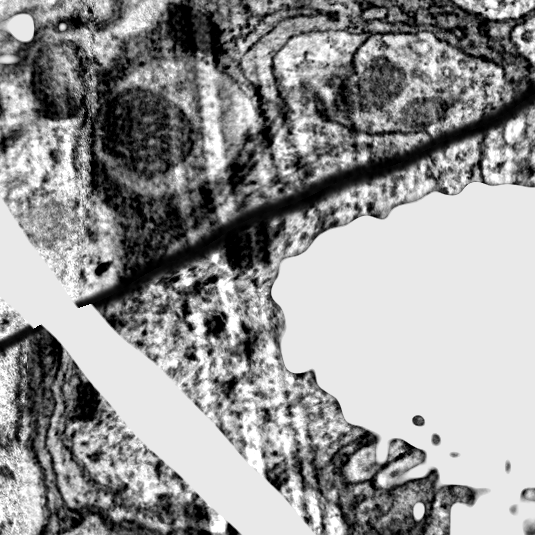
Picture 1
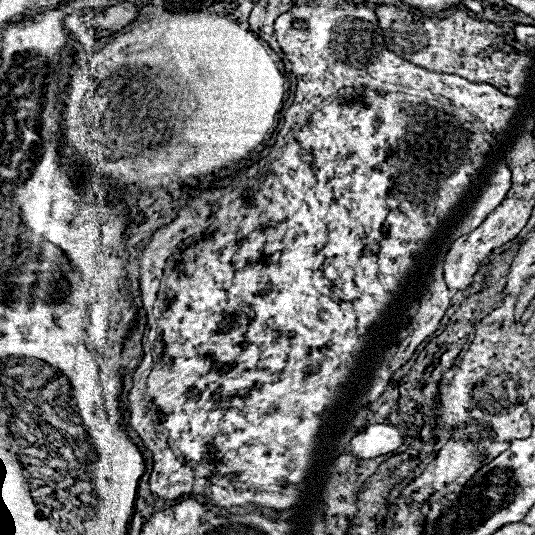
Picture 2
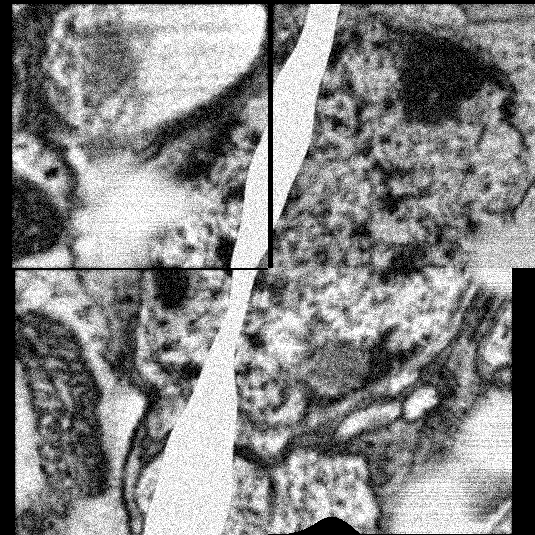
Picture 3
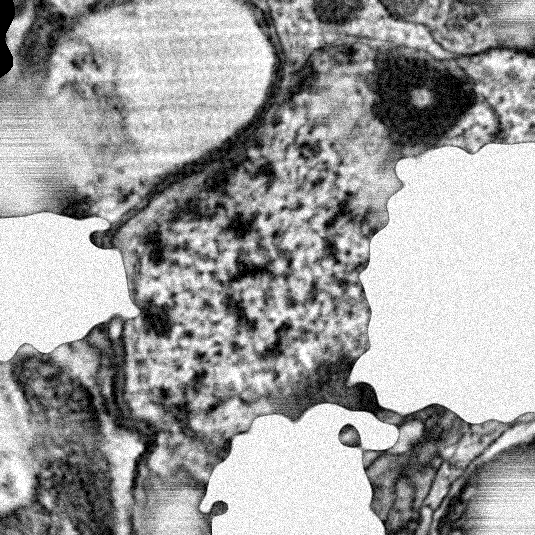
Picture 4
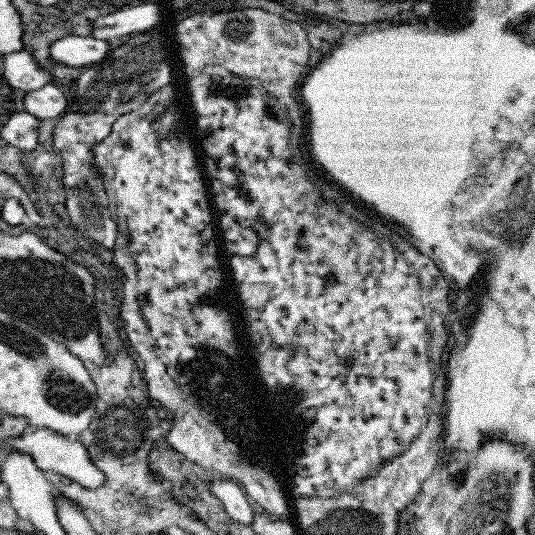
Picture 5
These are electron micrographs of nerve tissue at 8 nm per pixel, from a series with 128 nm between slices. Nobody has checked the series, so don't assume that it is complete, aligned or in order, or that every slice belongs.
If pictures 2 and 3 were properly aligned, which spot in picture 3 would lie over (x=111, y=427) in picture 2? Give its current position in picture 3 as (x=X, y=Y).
(x=115, y=367)

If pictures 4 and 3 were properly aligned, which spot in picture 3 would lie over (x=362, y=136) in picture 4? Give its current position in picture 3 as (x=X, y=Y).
(x=386, y=111)

